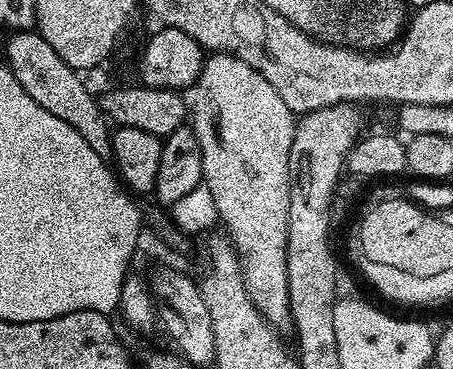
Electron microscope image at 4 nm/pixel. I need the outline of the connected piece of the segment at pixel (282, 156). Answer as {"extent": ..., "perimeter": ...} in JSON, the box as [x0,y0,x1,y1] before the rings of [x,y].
{"extent":[189,53,297,325],"perimeter":[[[211,53],[204,58],[197,81],[189,89],[189,126],[194,131],[203,162],[203,183],[213,193],[219,223],[227,226],[230,242],[239,257],[243,284],[253,305],[272,325],[291,323],[287,284],[287,230],[289,229],[289,149],[297,116],[281,101],[277,89],[245,61],[232,55]]]}

